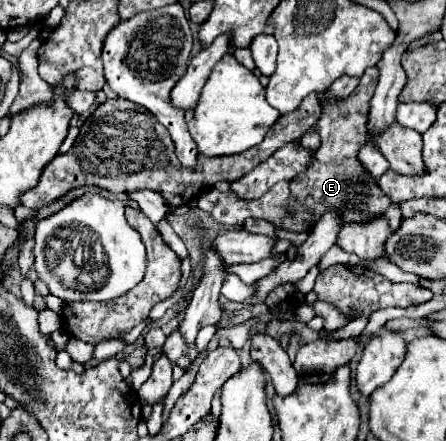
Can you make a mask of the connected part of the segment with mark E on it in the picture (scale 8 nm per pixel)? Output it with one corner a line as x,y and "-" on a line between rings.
374,66
366,70
366,74
360,78
360,84
346,100
324,102
324,112
316,124
316,132
320,134
322,144
312,156
312,160
308,162
304,176
298,174
294,180
290,180
292,198
296,198
304,210
312,212
308,220
310,228
320,220
320,216
326,210
334,210
346,224
348,222
362,224
382,216
392,204
390,198
380,190
378,182
370,176
370,172
366,172
366,168
358,160
358,150
368,140
366,122
368,122
370,98
374,94
376,84
378,84
378,76

